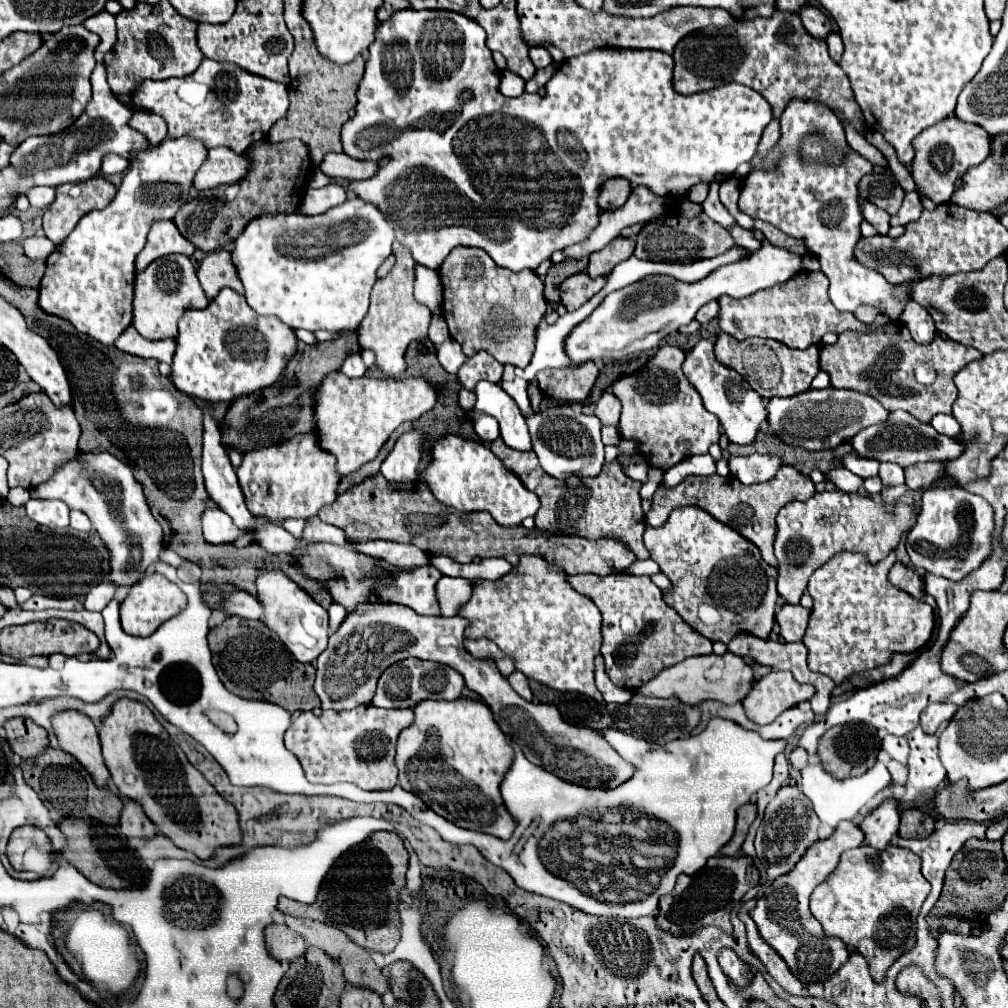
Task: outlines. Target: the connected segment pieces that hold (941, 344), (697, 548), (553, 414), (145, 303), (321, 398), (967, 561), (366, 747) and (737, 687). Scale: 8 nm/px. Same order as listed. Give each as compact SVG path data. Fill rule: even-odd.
M893 321L875 333L845 331L839 335L837 343L821 349L821 369L829 373L831 387L867 393L878 399L887 411L907 411L921 423L929 423L937 413L951 413L951 405L957 397L953 377L975 359L983 359L977 349L951 339L941 339L939 335L927 345L915 343L901 321ZM919 362L930 363L935 369L936 379L931 385L919 385L913 377L913 367L915 370Z
M681 507L675 509L667 523L661 527L647 527L645 547L651 553L651 559L659 563L661 571L673 581L673 591L667 591L665 601L681 615L681 619L691 625L701 635L737 635L741 631L753 633L761 639L767 639L775 623L775 603L779 593L775 589L777 569L763 561L759 549L749 543L743 535L731 527L719 523L707 511L699 507Z
M557 405L525 417L539 465L555 479L567 479L569 475L599 475L601 471L601 421L595 415L585 415L581 409L581 405Z
M167 255L153 261L145 271L135 277L135 301L133 301L133 327L145 339L169 339L177 337L177 323L187 309L205 309L209 299L199 285L195 267L185 255Z
M335 371L325 379L317 391L315 417L317 431L321 431L321 447L337 457L337 471L349 475L367 461L375 459L389 435L405 421L419 419L435 405L435 391L423 379L349 379Z
M959 487L923 491L915 527L907 533L907 553L917 569L959 581L977 569L991 551L993 507L979 495Z
M361 703L361 707L355 707L353 711L323 711L321 715L315 715L313 711L301 711L293 717L285 733L285 747L301 761L305 777L311 783L331 785L347 781L369 791L391 789L397 785L397 767L393 763L395 741L401 729L409 727L411 723L413 723L411 709L381 709L373 707L373 703Z
M733 653L725 655L703 655L703 657L693 657L681 661L677 667L667 667L661 671L657 677L653 677L649 683L643 683L637 693L645 697L677 697L685 705L697 705L705 699L717 699L725 705L733 705L749 693L753 683L753 671L751 667Z

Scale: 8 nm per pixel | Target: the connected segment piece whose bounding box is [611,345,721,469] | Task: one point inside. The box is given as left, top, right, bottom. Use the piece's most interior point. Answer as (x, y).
(661, 410)

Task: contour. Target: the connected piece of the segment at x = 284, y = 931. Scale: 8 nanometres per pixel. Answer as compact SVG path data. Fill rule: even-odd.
M269 925L265 927L265 943L271 957L279 961L291 961L305 951L305 941L301 935L291 931L287 925Z

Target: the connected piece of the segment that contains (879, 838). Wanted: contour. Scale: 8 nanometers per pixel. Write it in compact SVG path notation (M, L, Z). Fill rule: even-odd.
M897 799L881 801L881 805L875 807L861 823L867 843L879 851L891 843L891 839L897 833L897 827L899 827L899 801Z

